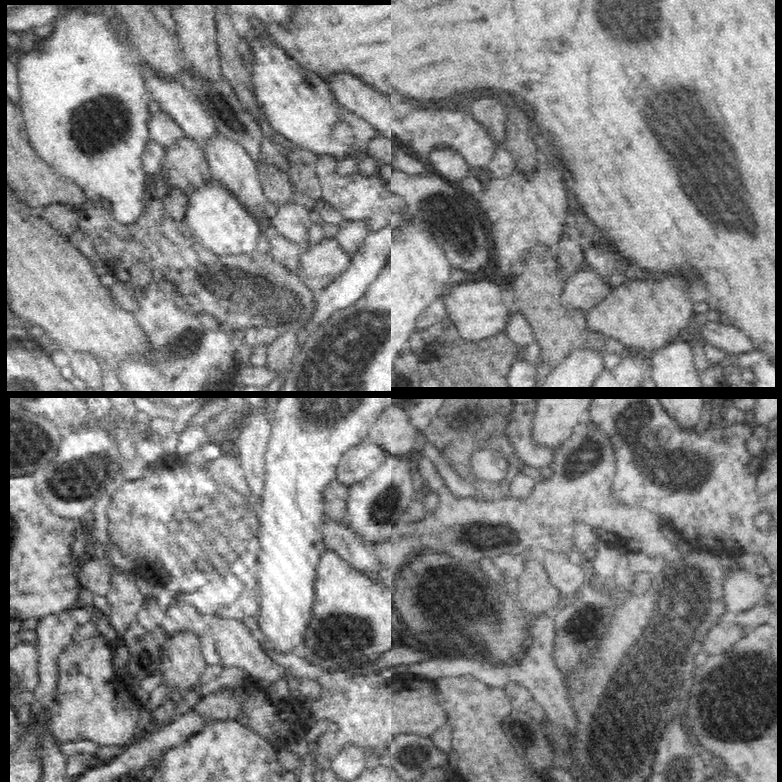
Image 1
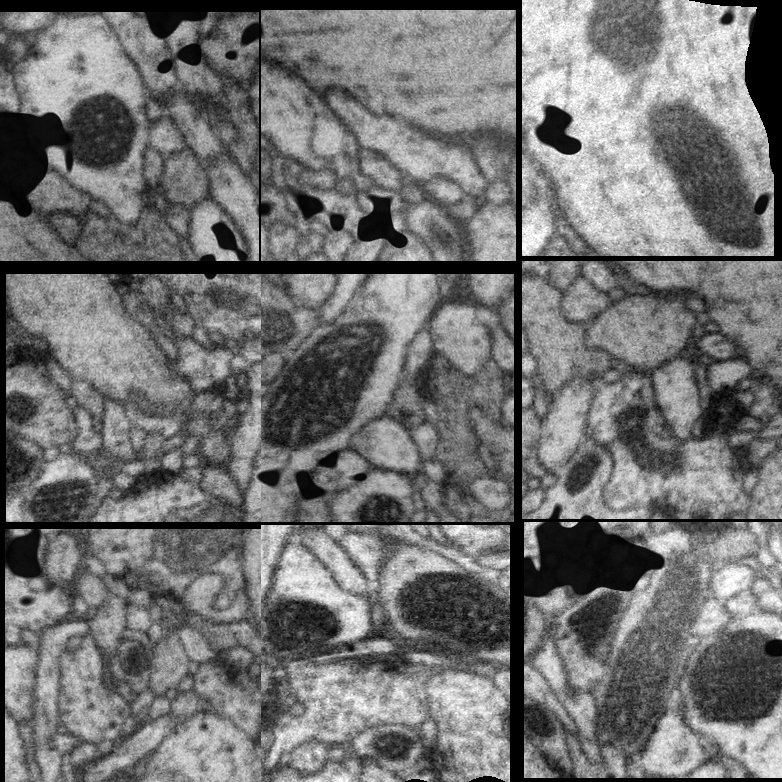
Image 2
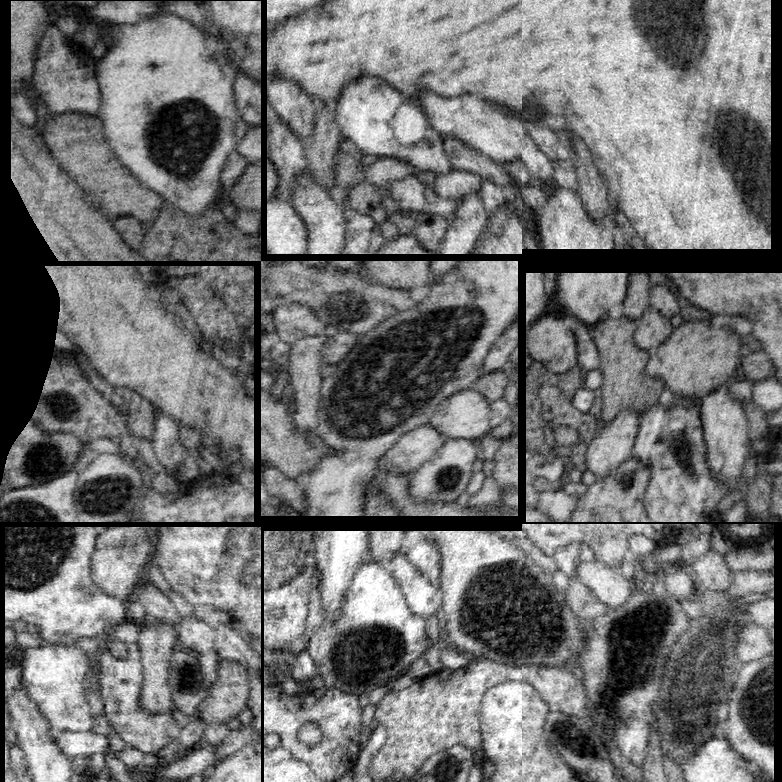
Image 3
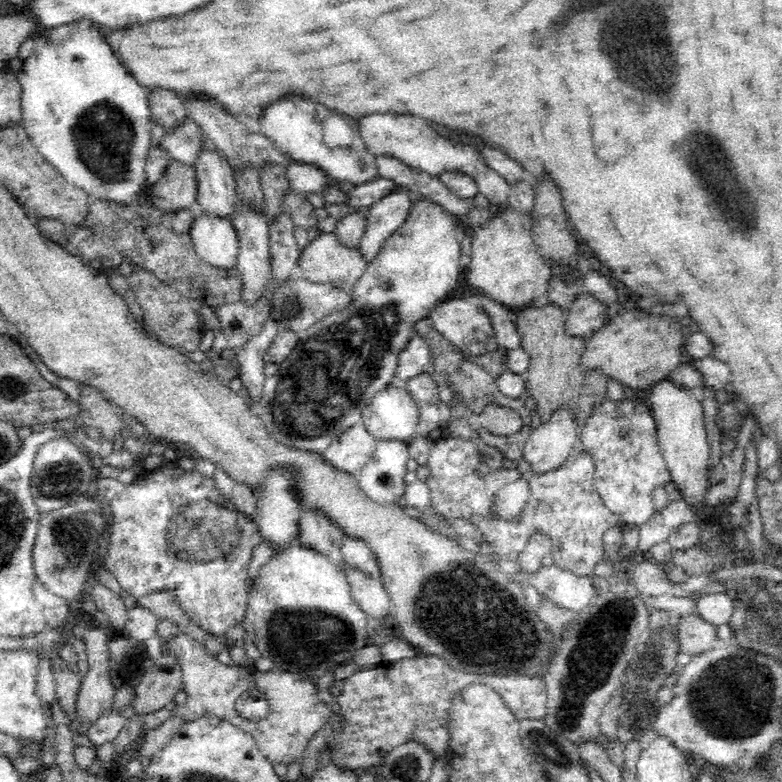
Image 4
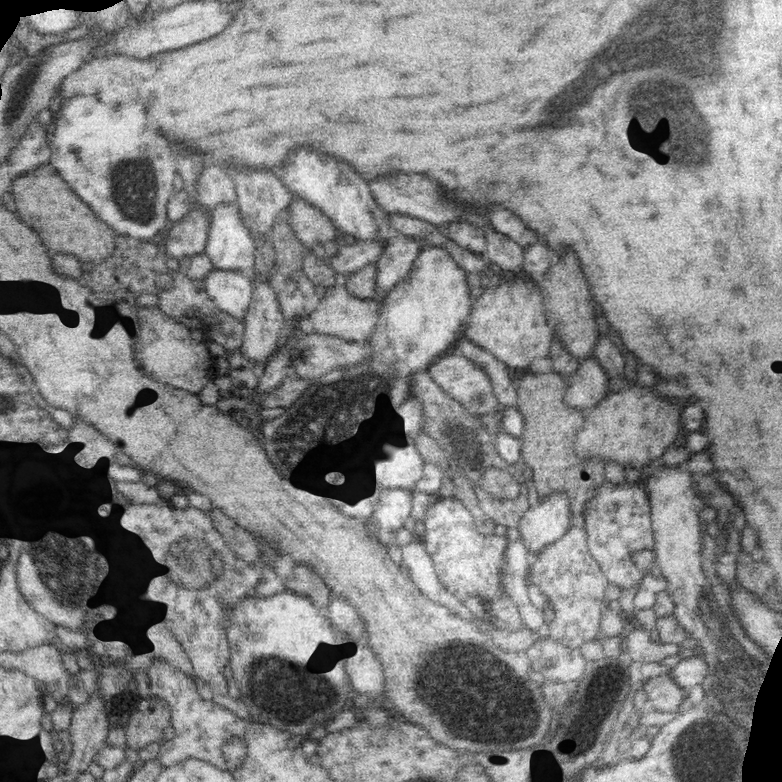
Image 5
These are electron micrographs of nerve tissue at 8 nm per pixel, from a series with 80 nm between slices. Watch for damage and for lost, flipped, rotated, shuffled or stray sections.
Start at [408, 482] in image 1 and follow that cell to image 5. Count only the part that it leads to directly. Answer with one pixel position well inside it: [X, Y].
[393, 507]

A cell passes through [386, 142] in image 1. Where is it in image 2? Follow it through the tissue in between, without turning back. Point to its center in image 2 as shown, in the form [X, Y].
[375, 166]

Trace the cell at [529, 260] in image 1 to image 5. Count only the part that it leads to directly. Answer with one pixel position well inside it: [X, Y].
[548, 444]

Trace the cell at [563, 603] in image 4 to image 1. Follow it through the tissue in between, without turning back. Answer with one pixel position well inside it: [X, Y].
[567, 576]

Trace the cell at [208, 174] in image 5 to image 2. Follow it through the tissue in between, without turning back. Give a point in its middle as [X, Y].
[165, 136]

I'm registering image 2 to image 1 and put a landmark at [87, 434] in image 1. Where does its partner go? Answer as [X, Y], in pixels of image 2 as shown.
[74, 454]

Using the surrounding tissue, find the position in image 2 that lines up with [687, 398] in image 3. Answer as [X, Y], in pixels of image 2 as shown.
[634, 381]

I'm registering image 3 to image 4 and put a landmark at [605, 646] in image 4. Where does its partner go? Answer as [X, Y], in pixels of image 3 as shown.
[647, 650]

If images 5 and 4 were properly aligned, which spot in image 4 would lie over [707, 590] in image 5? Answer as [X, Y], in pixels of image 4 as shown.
[720, 523]

